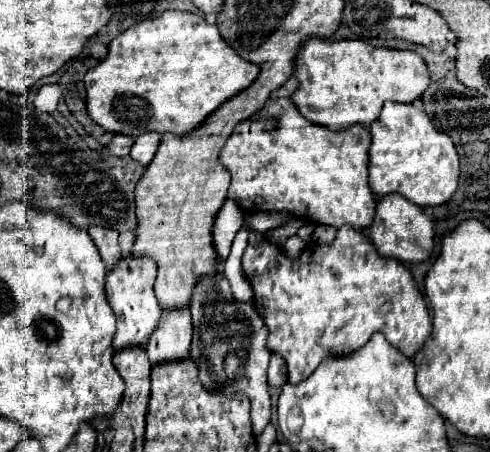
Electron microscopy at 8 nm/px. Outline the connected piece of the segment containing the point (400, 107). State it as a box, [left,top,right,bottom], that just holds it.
[370,102,460,206]

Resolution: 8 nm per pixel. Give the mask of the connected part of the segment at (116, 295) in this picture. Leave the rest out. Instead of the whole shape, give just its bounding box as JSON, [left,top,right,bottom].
[106,254,162,350]

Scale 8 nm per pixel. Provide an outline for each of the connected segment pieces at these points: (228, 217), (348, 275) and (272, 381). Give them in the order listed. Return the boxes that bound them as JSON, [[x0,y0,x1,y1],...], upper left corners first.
[[212,200,244,262],[242,226,432,384],[268,354,286,388]]

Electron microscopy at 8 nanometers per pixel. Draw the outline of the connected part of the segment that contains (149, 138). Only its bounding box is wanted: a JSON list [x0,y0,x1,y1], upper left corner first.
[130,132,162,166]

